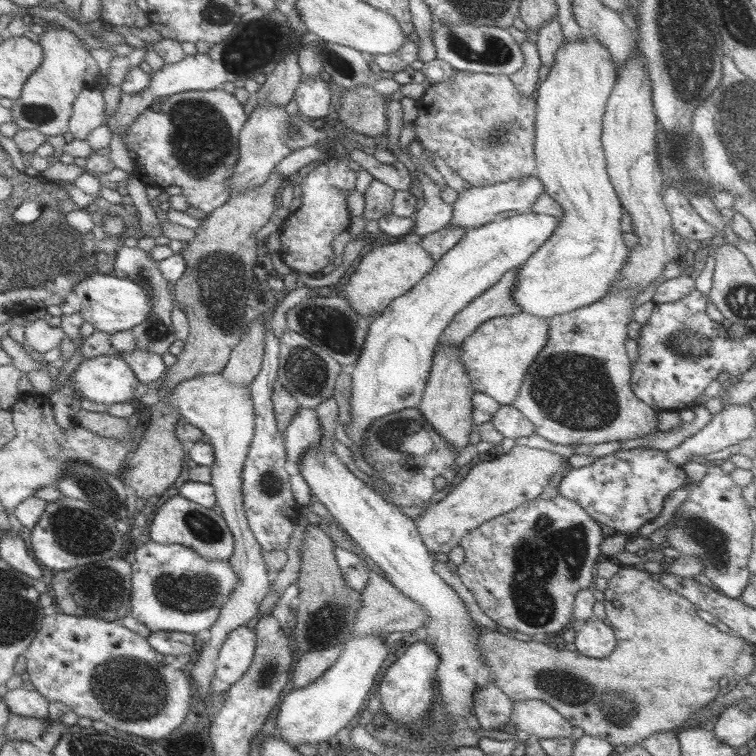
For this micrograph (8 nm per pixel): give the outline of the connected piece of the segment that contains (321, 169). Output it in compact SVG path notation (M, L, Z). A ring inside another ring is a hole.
M329 159L314 168L299 183L302 190L302 203L282 222L280 230L280 253L282 262L296 274L309 274L321 271L332 264L335 254L332 248L334 237L349 230L350 216L347 200L348 193L356 190L357 172L351 170L348 161Z

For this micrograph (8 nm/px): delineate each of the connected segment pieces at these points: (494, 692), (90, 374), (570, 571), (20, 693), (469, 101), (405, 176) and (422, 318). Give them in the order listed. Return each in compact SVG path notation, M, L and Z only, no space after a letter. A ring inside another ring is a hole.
M494 682L474 692L474 714L482 730L494 730L509 722L514 703Z
M114 353L84 358L78 367L69 374L67 382L72 383L78 394L82 395L83 403L88 399L106 406L131 402L134 398L134 391L141 384L134 371L130 369L130 365Z
M565 498L524 502L497 518L480 524L459 541L466 558L458 566L457 576L474 596L480 610L510 632L520 632L533 639L562 633L572 625L575 596L592 584L596 559L606 538L598 525L576 502Z
M23 686L10 689L2 699L8 710L18 716L42 721L48 716L49 700L36 690L27 690Z
M456 71L449 80L432 85L416 104L420 108L418 118L413 122L416 129L416 141L422 145L426 160L433 166L433 156L442 158L449 168L452 168L462 180L466 180L472 187L482 187L491 184L498 184L501 182L508 182L510 180L520 180L526 176L535 175L537 172L537 165L534 155L534 140L535 140L535 116L536 116L536 101L532 97L521 96L520 92L508 76L489 75L488 73L465 72Z
M352 149L348 151L349 161L356 162L362 169L372 174L373 178L383 182L396 190L410 190L414 183L413 177L407 168L399 161L393 165L381 164L374 156L368 155L363 150Z
M530 211L469 228L422 280L374 318L360 356L349 369L350 424L346 434L360 450L372 421L415 408L420 402L442 331L456 313L496 284L510 268L524 264L554 234L558 221L554 216Z

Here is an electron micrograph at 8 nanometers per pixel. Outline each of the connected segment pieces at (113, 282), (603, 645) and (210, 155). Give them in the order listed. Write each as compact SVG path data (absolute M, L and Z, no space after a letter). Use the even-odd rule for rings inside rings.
M90 274L81 283L74 285L74 294L81 298L80 314L84 322L92 324L95 330L106 334L131 330L139 325L150 314L149 294L140 284L128 278L114 277L103 274Z
M593 617L575 628L576 651L580 654L596 659L606 657L616 649L615 633L605 620Z
M221 88L208 92L180 92L163 100L158 112L148 107L138 115L126 129L123 141L126 149L136 154L134 173L147 187L165 189L166 186L180 186L190 206L198 208L204 214L210 214L231 196L228 179L238 161L238 137L247 120L244 105Z

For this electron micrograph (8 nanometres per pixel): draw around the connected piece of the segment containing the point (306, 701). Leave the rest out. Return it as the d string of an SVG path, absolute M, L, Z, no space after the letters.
M384 635L353 637L344 642L338 660L326 669L313 683L294 689L280 700L276 714L276 728L286 744L297 750L310 750L320 742L336 736L360 712L372 684L378 677L380 666L390 653L384 644Z

